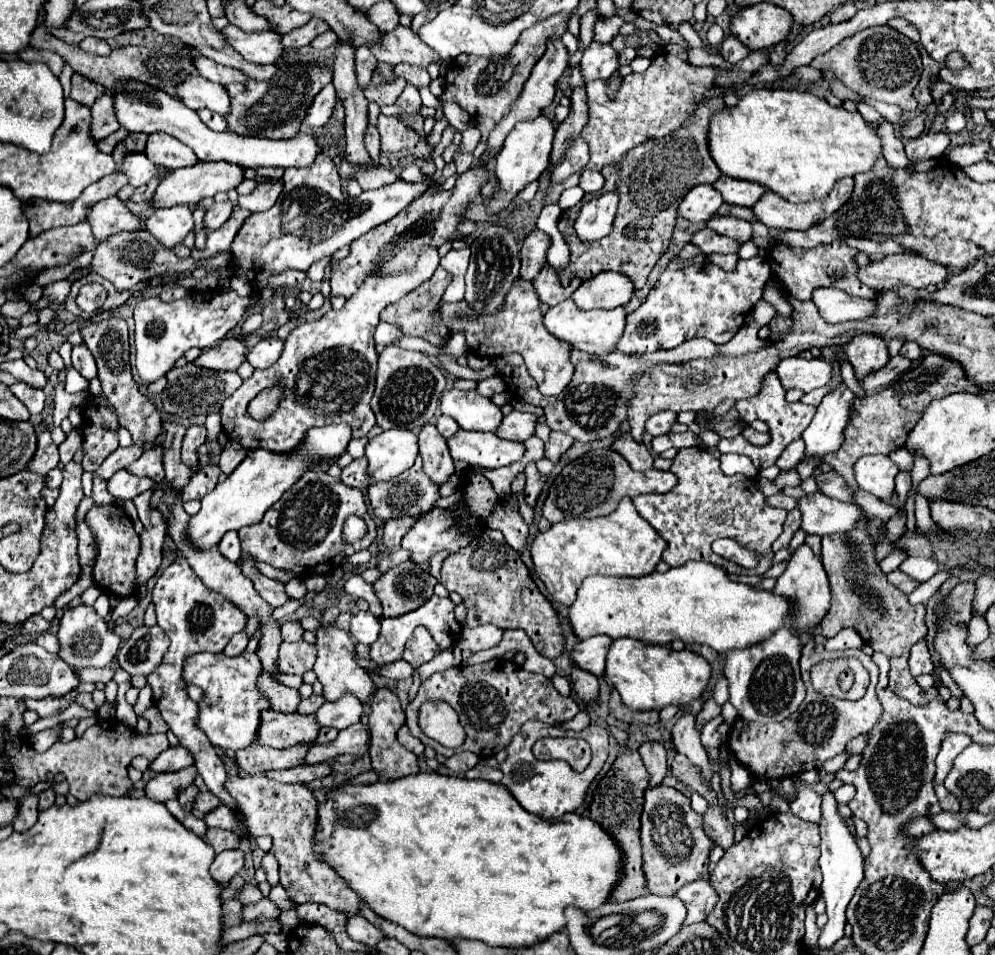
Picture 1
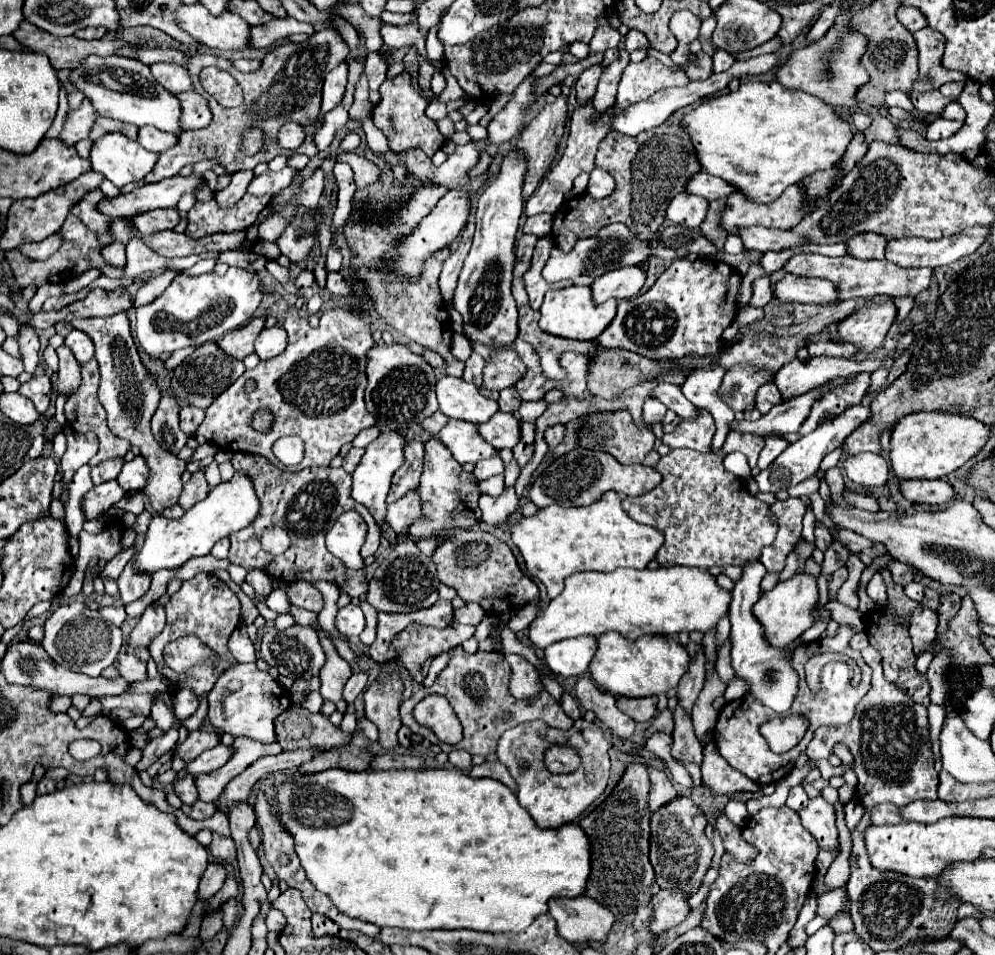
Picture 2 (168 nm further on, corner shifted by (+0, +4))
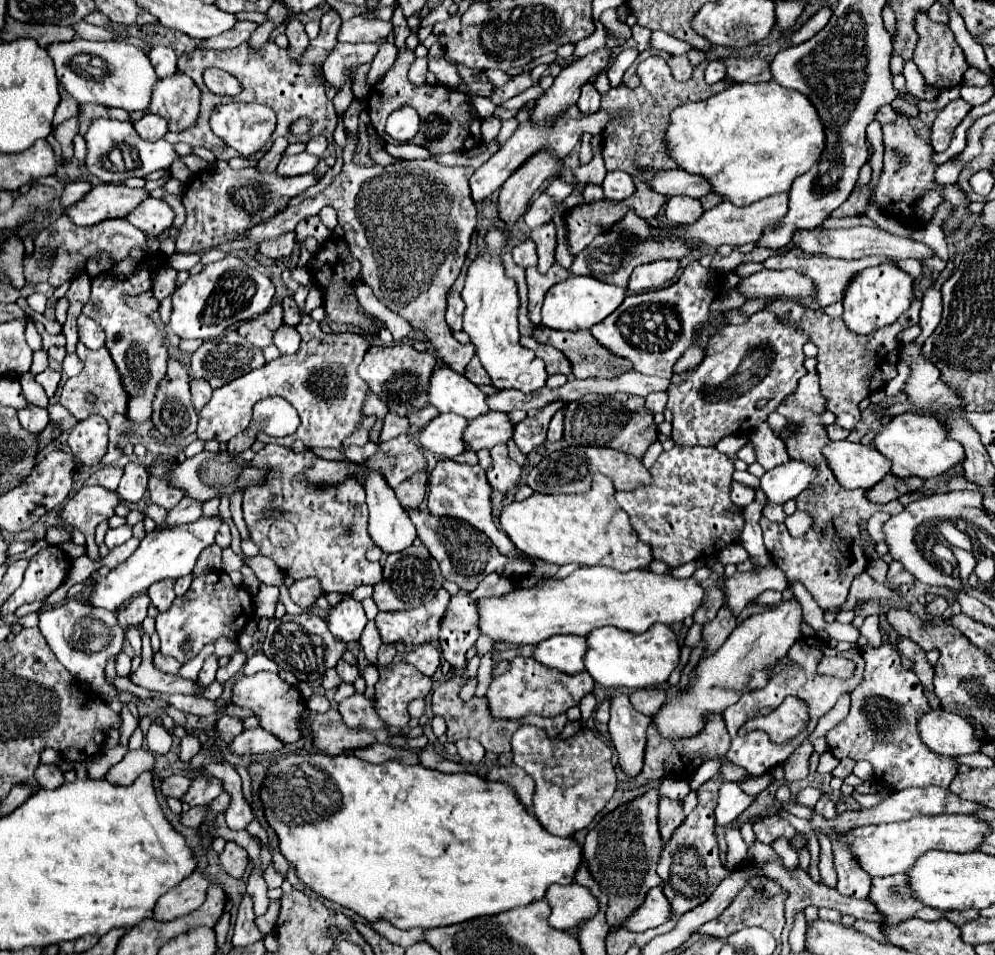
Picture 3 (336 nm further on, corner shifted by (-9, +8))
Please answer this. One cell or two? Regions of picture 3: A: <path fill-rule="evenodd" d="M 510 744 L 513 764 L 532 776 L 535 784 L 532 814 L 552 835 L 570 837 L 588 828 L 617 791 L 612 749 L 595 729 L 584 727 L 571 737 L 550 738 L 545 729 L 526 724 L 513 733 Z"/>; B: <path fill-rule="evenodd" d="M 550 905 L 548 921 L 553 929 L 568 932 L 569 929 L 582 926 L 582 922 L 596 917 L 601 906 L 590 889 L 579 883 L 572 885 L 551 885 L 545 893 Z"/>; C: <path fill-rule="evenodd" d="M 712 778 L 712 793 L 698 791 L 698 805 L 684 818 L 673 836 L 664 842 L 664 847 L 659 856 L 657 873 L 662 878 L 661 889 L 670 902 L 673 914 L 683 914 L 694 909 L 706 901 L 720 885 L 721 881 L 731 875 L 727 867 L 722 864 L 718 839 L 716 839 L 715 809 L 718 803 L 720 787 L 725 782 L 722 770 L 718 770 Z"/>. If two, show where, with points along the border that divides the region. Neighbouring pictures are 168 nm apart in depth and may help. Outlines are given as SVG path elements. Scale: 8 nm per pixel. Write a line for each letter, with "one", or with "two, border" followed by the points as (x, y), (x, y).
A: one
B: one
C: one

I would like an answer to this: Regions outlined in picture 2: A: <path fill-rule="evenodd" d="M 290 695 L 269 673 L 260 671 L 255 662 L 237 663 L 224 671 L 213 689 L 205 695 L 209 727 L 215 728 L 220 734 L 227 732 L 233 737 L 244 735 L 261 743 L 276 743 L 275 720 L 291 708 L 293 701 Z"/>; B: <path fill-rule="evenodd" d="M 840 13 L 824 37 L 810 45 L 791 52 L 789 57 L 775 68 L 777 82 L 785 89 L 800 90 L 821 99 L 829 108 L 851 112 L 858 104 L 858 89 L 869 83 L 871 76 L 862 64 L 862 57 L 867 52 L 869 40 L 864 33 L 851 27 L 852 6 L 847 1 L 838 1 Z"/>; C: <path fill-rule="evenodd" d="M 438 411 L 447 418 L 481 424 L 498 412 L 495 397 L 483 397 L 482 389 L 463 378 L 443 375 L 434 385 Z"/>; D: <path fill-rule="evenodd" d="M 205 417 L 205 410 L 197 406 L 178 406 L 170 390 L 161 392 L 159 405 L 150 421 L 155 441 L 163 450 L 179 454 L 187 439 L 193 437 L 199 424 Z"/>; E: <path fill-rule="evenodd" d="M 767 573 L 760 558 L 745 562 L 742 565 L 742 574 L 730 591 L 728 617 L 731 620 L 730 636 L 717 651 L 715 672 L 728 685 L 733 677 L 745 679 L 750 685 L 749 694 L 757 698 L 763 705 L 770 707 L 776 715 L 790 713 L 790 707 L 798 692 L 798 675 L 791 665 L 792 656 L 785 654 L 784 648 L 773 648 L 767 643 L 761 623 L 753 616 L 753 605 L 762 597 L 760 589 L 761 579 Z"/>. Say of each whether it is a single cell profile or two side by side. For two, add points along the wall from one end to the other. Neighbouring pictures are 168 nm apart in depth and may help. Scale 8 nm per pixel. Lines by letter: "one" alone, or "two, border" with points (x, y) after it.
A: one
B: one
C: one
D: two, border (180, 406), (178, 409), (179, 427), (188, 437)
E: two, border (730, 636), (730, 665), (735, 676)

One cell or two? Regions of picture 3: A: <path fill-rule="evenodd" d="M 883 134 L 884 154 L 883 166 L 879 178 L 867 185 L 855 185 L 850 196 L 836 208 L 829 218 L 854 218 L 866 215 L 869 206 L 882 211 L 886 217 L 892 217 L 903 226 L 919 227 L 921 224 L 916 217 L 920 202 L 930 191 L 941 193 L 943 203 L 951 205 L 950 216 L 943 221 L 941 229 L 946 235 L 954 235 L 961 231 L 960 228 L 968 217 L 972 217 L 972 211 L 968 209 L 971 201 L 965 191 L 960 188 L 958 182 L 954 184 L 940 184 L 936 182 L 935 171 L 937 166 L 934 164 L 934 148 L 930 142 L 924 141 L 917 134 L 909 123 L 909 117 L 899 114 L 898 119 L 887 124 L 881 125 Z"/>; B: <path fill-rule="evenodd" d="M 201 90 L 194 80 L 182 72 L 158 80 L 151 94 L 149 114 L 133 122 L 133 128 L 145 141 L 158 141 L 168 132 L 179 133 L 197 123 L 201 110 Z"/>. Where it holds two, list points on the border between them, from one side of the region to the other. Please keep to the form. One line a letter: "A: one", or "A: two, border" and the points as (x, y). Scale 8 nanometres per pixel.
A: one
B: two, border (149, 113), (159, 114), (167, 122), (169, 131)

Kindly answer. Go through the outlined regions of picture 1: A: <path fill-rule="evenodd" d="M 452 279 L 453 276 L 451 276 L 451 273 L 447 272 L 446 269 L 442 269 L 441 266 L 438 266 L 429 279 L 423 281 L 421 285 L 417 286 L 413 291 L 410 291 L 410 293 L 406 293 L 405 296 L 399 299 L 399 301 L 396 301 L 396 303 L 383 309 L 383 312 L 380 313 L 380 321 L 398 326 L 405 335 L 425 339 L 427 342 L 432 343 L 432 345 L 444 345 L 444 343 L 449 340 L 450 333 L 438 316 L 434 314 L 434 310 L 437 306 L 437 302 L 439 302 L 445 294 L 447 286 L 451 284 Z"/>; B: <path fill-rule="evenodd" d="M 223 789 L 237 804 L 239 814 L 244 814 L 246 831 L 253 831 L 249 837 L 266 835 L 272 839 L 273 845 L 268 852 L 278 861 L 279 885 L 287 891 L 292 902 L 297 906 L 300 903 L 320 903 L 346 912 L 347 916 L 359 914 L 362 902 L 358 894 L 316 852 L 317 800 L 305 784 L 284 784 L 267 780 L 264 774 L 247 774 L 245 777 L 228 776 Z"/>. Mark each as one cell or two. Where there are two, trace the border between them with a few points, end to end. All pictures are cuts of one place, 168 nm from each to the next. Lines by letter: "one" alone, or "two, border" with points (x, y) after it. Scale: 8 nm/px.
A: one
B: one

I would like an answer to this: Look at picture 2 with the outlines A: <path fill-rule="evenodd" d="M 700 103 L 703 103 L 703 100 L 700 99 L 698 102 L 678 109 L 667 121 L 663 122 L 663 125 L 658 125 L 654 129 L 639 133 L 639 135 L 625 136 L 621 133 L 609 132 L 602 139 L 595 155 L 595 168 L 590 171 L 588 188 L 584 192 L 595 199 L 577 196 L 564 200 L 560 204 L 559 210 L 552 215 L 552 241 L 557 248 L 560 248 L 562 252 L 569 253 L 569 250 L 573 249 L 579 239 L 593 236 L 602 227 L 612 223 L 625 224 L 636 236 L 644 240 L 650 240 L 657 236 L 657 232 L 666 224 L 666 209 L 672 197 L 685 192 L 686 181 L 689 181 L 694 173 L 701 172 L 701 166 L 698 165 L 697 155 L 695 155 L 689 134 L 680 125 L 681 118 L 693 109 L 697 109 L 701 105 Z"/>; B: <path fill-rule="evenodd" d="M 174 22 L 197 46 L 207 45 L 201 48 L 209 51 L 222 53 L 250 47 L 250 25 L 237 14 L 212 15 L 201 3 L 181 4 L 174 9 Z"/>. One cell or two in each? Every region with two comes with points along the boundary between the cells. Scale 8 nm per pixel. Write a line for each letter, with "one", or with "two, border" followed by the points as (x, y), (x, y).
A: two, border (595, 166), (606, 170), (615, 181), (615, 188), (611, 194), (595, 199)
B: one

